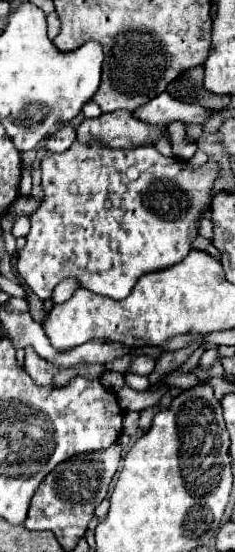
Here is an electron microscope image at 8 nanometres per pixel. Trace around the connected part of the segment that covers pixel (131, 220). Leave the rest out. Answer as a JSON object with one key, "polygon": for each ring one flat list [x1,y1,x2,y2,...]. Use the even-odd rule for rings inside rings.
{"polygon":[[91,140,87,144,75,142,61,154,47,154,41,160,41,172,43,200,31,214,27,244,17,254,19,278,41,300,51,298,53,288,69,276,97,294,121,300,131,292,139,276,169,268,187,256,191,242,197,236,197,218,209,208,211,188,219,174,219,166,203,164,199,170,193,170,187,162,165,158,155,146,123,150]]}

